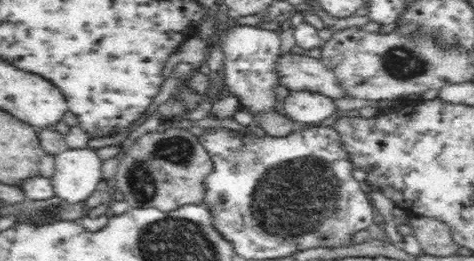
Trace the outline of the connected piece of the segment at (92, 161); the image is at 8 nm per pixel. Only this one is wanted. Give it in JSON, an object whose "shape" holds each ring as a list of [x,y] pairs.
{"shape":[[[69,149],[55,157],[53,187],[57,197],[79,203],[87,201],[103,179],[103,161],[97,157],[95,149]]]}

